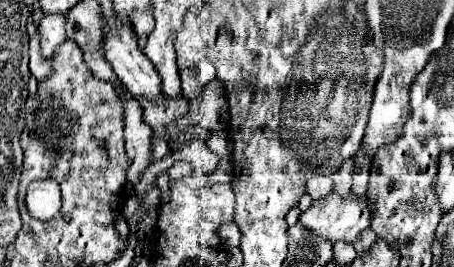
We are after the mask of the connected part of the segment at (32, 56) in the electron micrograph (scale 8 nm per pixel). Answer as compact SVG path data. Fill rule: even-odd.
M38 32L29 40L29 69L38 82L44 82L52 74L51 60L40 53L40 36Z

